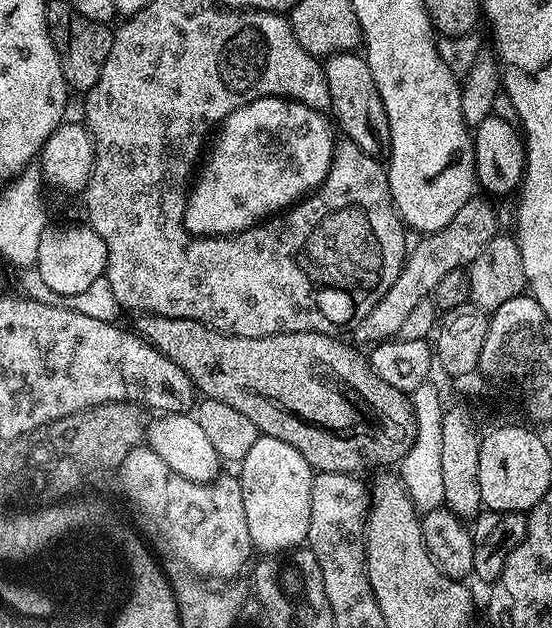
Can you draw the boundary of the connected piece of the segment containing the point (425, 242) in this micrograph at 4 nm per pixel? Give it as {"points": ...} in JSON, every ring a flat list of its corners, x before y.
{"points":[[479,199,467,200,465,206,461,206,461,210,453,214,449,226,441,226,441,230,426,233,416,249,407,253,399,277,393,282,393,286,389,286,385,298,381,298,381,302,377,302,373,310,369,310,364,320,358,321,357,329,359,328,361,339,371,340,370,342,392,339,398,333,401,322,409,318,413,306,428,299,434,293,437,282,445,278,445,274,458,268,466,269,475,261,477,254,481,254,481,250,489,246,492,238,500,235,499,216,495,213,494,206,490,204,492,201]]}

